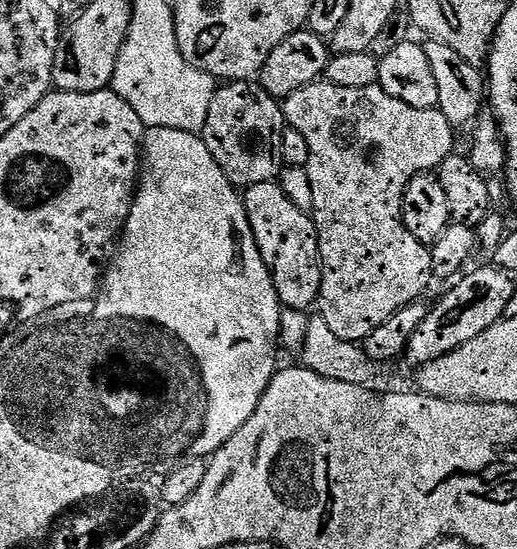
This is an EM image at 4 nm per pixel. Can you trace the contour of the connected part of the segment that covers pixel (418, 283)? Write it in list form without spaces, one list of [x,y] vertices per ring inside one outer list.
[[[325,80],[312,82],[310,85],[292,92],[281,103],[282,113],[286,115],[287,127],[293,128],[308,140],[308,164],[305,166],[308,172],[308,180],[312,180],[312,217],[314,227],[318,233],[318,256],[322,260],[322,287],[318,293],[316,303],[317,313],[340,336],[342,340],[349,342],[365,343],[367,336],[376,332],[384,320],[392,317],[397,310],[404,308],[410,302],[423,297],[422,289],[426,286],[426,277],[430,278],[431,251],[402,222],[402,197],[408,188],[408,184],[415,176],[423,172],[437,171],[438,165],[445,160],[447,154],[455,149],[455,127],[442,115],[441,110],[425,110],[424,108],[412,108],[412,104],[404,104],[404,100],[396,100],[396,96],[388,96],[382,87],[375,84],[364,88],[340,88],[336,84]]]

